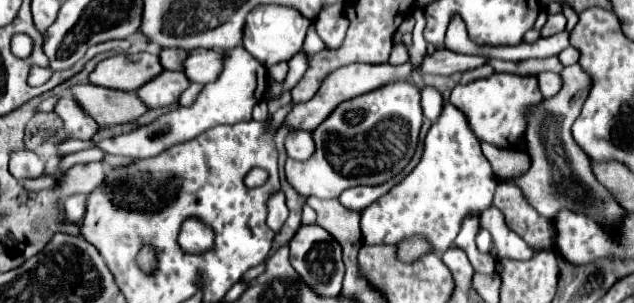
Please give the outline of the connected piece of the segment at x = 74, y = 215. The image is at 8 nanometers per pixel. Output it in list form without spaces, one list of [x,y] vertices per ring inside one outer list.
[[[69,199],[69,201],[65,201],[65,213],[67,213],[67,217],[69,217],[69,221],[71,223],[81,223],[81,219],[83,219],[83,213],[85,213],[85,207],[87,207],[87,201],[83,201],[83,199]]]

